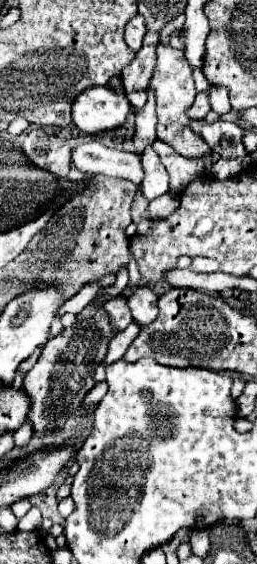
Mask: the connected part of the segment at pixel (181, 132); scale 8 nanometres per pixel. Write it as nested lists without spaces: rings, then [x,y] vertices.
[[[157,124],[157,138],[171,144],[185,158],[197,160],[211,152],[209,144],[183,124]]]

